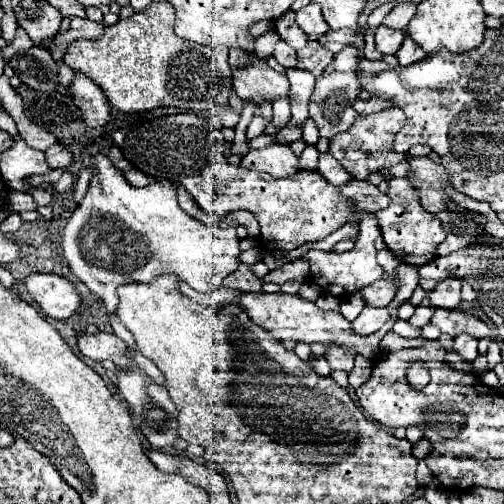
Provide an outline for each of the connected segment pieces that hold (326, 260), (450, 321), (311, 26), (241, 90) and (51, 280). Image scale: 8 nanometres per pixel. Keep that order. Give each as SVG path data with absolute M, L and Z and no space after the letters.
M355 242L355 248L349 252L341 252L341 254L333 254L333 252L319 252L319 250L309 250L303 260L309 264L311 268L311 282L317 284L323 292L333 294L337 298L349 296L369 284L373 284L375 280L381 278L383 268L377 264L375 258L375 246L363 246L359 242Z
M435 308L435 314L431 318L431 324L439 326L439 330L443 334L449 336L459 336L459 334L471 334L477 340L485 338L485 336L493 336L491 328L481 322L477 316L473 316L471 312L461 312L461 310L445 310L445 308Z
M307 4L303 6L299 12L297 12L297 24L299 28L305 32L305 34L317 34L317 36L323 36L329 32L327 28L327 22L323 20L321 16L321 8L319 4Z
M251 56L253 66L233 70L233 90L243 102L263 104L277 98L289 98L289 80L267 66L265 60Z
M29 274L25 288L41 306L43 314L57 320L67 320L79 308L79 294L73 282L57 274Z

